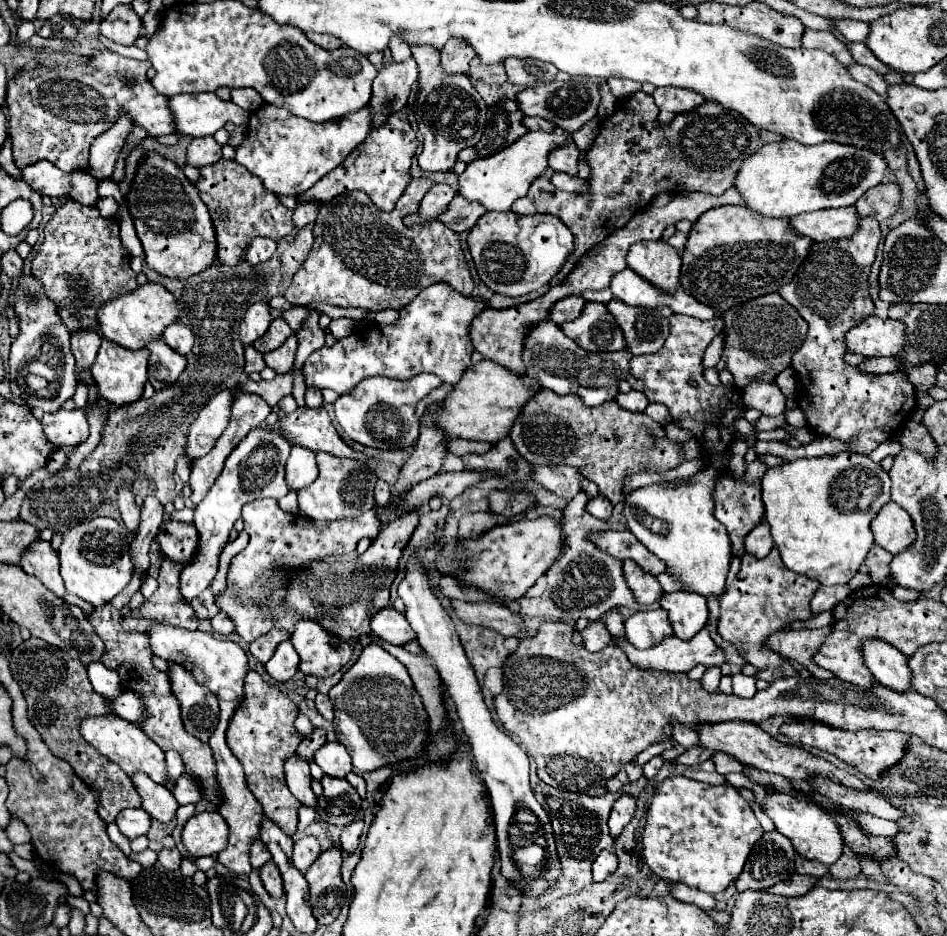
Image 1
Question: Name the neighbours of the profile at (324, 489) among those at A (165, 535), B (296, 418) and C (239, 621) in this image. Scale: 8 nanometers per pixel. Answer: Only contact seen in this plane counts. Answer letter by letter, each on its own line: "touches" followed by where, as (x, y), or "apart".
A: apart
B: touches (343, 457)
C: touches (336, 519)

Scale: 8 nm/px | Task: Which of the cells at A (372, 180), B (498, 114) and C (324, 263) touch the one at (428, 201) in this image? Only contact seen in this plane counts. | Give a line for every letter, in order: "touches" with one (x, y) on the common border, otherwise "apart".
A: apart
B: apart
C: touches (418, 211)

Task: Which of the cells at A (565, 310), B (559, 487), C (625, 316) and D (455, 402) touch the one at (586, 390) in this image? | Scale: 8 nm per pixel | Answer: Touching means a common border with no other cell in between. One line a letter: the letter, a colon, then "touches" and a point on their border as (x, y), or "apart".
A: touches (553, 322)
B: apart
C: touches (630, 351)
D: touches (533, 379)

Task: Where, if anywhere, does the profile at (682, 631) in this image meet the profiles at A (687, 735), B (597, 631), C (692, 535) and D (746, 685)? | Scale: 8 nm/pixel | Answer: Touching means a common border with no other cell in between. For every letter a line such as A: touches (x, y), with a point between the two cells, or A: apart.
A: apart
B: apart
C: touches (694, 592)
D: apart

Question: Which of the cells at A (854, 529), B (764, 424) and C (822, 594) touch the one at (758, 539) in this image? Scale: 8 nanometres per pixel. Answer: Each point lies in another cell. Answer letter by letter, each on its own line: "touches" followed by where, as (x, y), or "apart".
A: touches (770, 532)
B: apart
C: apart

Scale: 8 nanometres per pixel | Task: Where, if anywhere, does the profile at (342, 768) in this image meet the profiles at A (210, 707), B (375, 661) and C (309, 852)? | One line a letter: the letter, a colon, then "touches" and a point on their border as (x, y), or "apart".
A: apart
B: touches (348, 752)
C: apart

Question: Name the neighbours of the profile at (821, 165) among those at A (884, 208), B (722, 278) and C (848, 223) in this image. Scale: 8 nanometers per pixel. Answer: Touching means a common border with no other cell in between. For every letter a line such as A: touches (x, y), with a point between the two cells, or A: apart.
A: touches (865, 192)
B: touches (763, 214)
C: touches (820, 209)

